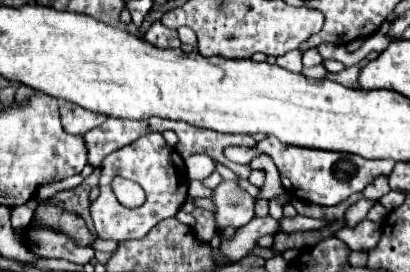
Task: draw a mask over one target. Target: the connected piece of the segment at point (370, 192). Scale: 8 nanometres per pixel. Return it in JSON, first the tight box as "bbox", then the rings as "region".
{"bbox":[363,176,389,200],"region":[[[381,176],[381,178],[375,178],[373,184],[369,184],[365,190],[363,190],[363,198],[367,200],[379,200],[381,196],[385,196],[389,192],[389,184],[387,184],[387,176]]]}

